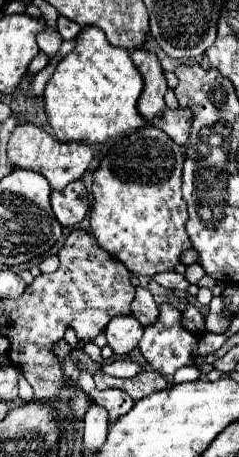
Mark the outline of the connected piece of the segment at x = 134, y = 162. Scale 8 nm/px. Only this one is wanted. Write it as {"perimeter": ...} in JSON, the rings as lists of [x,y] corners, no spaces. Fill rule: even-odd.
{"perimeter":[[[135,49],[131,59],[145,83],[139,97],[139,115],[145,119],[145,127],[117,137],[95,169],[89,223],[91,233],[107,253],[119,259],[131,273],[153,277],[155,273],[171,271],[179,263],[179,255],[191,249],[185,233],[187,203],[181,197],[183,151],[167,133],[153,127],[153,117],[165,111],[163,95],[167,91],[157,55],[147,49]],[[137,133],[143,135],[141,143],[135,141]]]}

